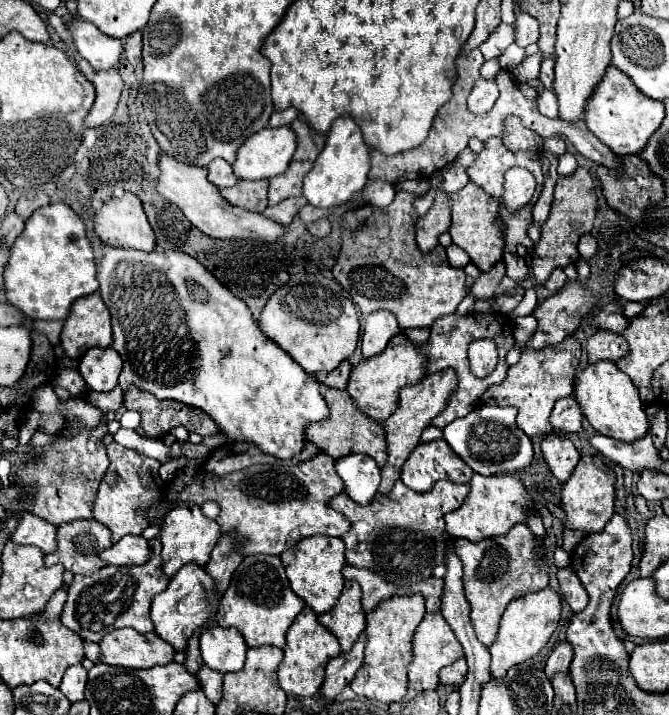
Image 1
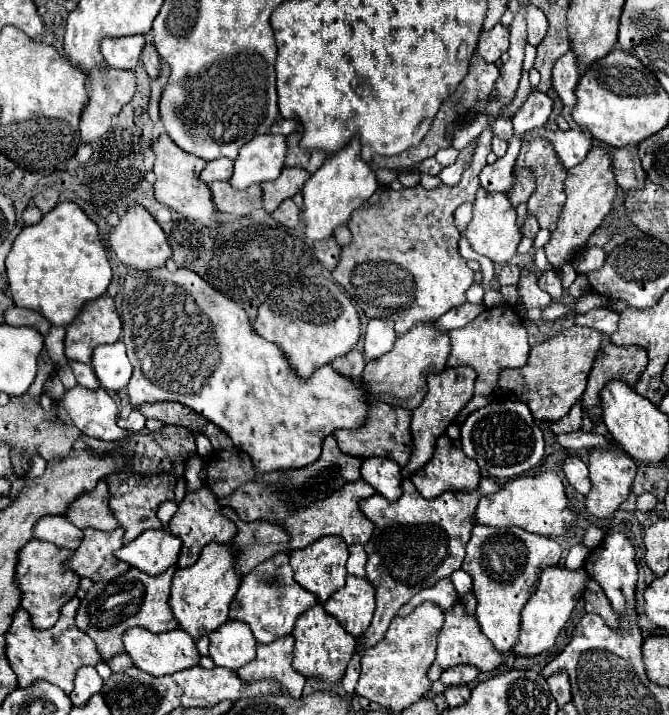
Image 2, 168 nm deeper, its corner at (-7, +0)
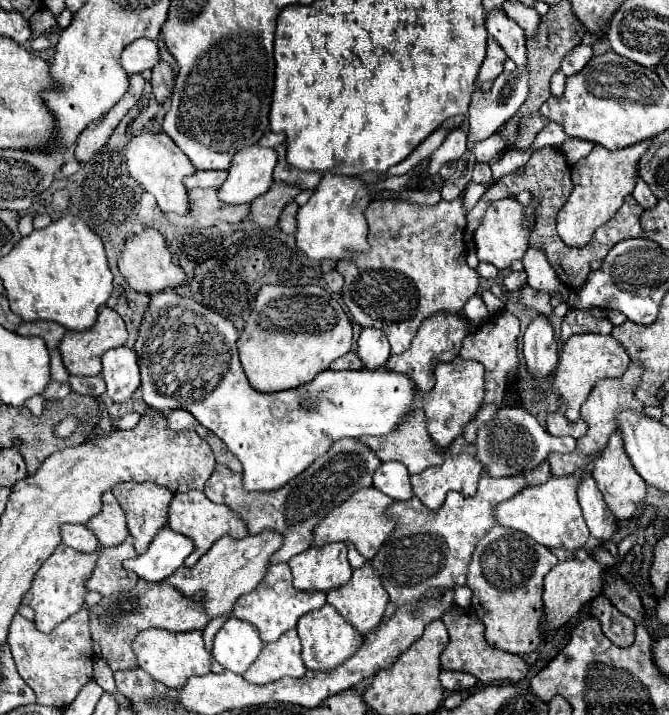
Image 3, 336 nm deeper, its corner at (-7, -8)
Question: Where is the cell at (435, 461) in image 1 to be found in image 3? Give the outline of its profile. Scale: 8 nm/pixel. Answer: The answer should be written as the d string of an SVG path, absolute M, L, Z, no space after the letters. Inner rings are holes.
M455 438L443 458L441 466L433 466L427 468L421 474L411 476L411 484L413 484L413 492L415 496L429 508L429 510L437 510L441 508L441 504L445 502L445 494L449 490L455 490L463 496L473 496L477 492L477 482L481 476L481 464L475 460L475 452L473 452L473 444L467 444L463 438Z

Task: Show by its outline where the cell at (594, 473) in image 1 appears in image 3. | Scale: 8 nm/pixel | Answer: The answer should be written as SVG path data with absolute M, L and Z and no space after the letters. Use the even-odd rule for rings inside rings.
M617 432L611 434L607 446L603 448L603 452L599 454L599 458L595 460L595 468L591 472L591 476L595 478L603 498L605 498L605 504L607 508L611 510L611 514L617 518L617 520L635 520L639 514L641 514L641 502L645 500L645 480L631 468L631 462L629 458L625 456L625 450L623 450L623 442L621 442L621 436Z

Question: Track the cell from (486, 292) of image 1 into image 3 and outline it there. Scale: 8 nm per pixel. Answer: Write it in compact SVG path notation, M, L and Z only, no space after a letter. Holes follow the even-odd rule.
M511 272L505 280L503 280L503 286L507 292L513 292L513 290L519 290L527 284L527 276L525 272Z

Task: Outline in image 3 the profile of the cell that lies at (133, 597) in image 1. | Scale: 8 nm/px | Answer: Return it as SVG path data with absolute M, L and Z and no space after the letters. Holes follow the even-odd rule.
M141 578L135 584L135 588L129 592L103 596L99 604L89 606L89 612L91 612L91 616L89 616L91 638L99 644L101 658L109 664L111 670L137 668L137 660L133 656L131 642L141 630L165 628L169 632L193 632L193 630L203 630L209 622L209 618L205 618L205 612L199 602L185 598L167 582L149 584Z

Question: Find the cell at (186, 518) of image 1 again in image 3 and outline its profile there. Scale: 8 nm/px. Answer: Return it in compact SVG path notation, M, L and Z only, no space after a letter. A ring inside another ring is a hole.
M189 490L189 492L173 496L171 506L169 506L169 528L173 532L179 532L179 534L191 538L193 544L195 544L193 552L185 560L185 566L193 566L213 546L213 542L217 542L223 536L231 536L235 540L247 536L247 528L245 528L245 524L243 524L243 520L239 516L235 516L227 506L211 502L199 490Z

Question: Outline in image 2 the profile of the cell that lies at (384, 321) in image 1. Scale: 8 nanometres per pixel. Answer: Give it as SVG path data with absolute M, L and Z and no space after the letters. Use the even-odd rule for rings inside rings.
M369 320L367 330L365 330L365 344L363 352L365 358L373 360L389 352L395 344L395 330L393 330L393 320Z

